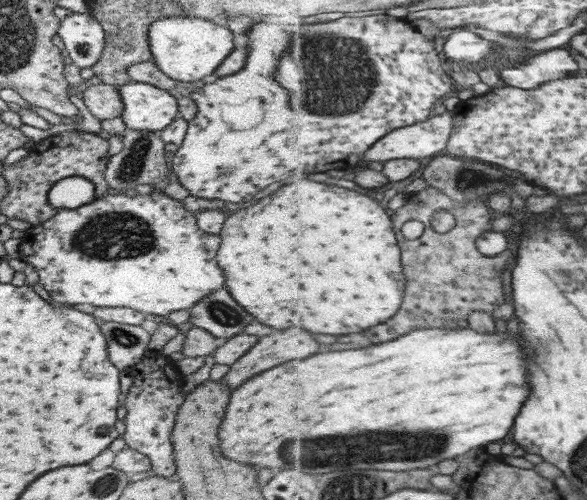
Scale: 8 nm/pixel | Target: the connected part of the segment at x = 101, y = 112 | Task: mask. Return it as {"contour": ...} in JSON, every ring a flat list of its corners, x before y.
{"contour":[[85,84,78,95,87,111,99,121,113,119,121,115,122,101,114,85]]}

